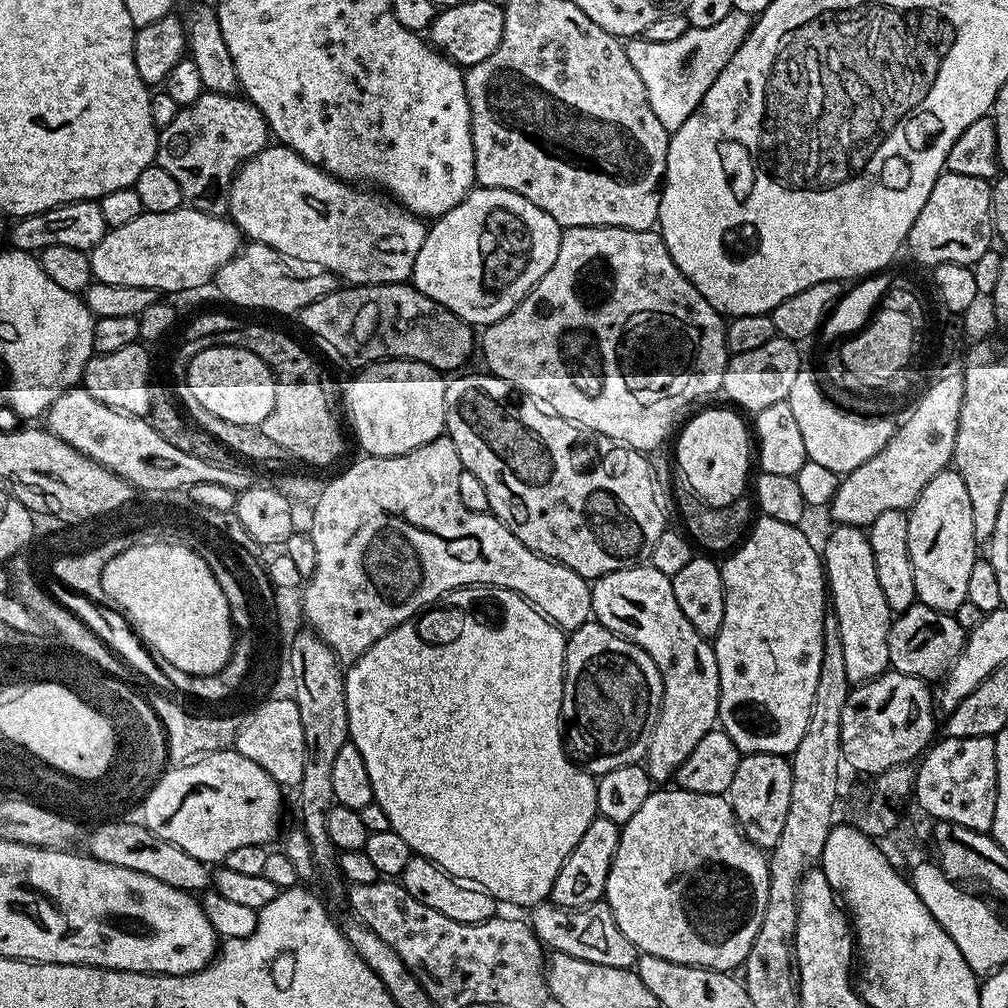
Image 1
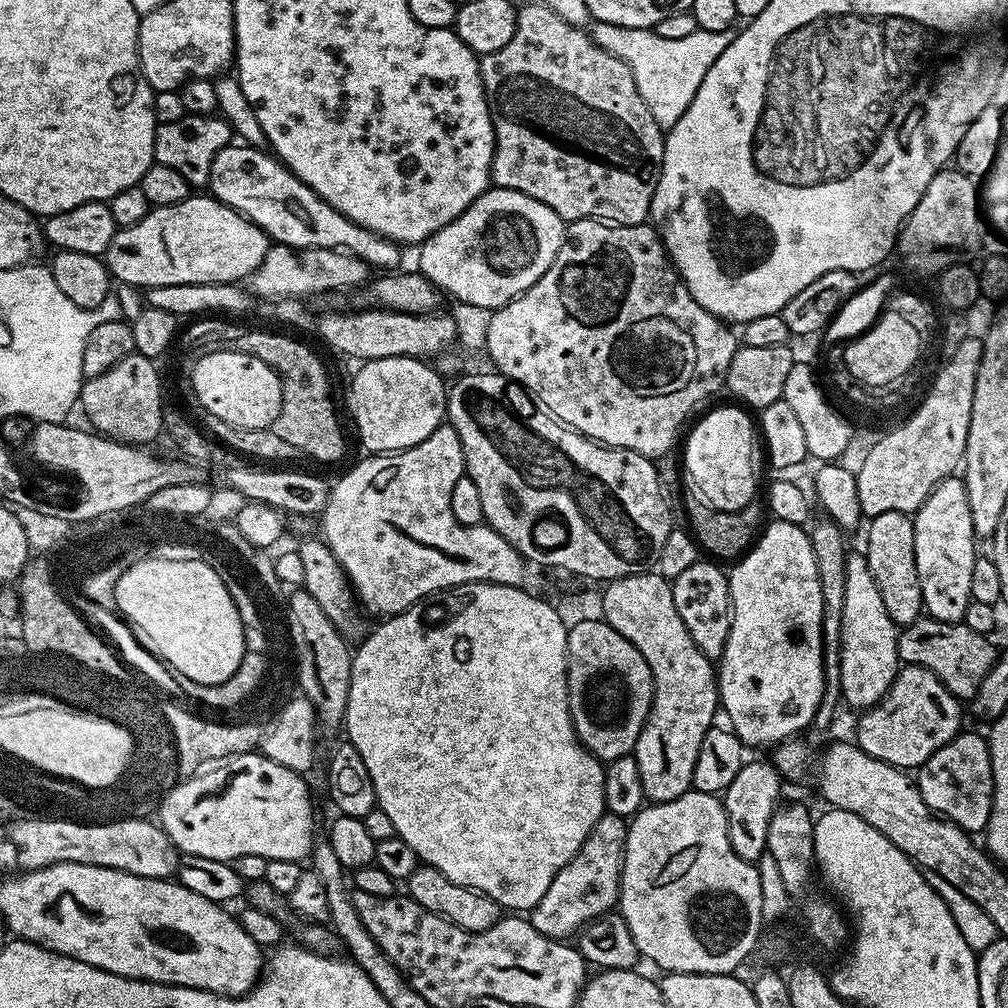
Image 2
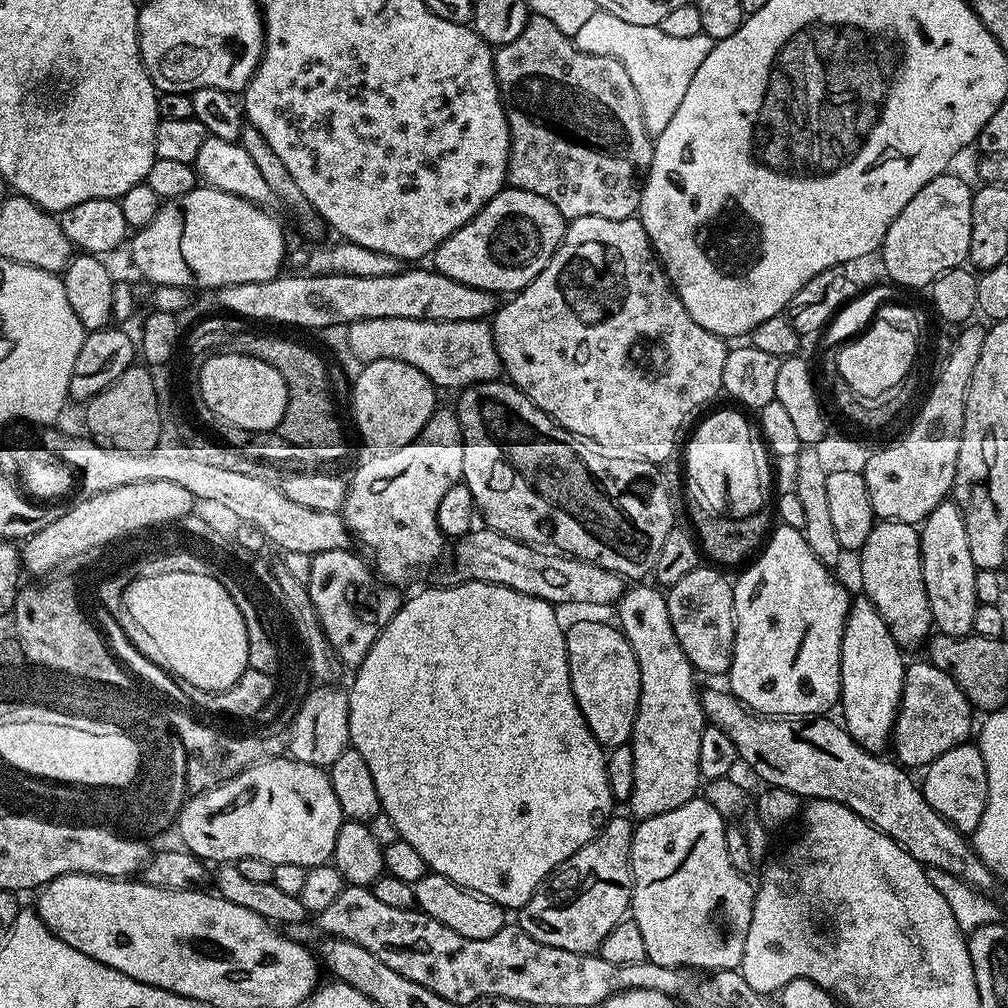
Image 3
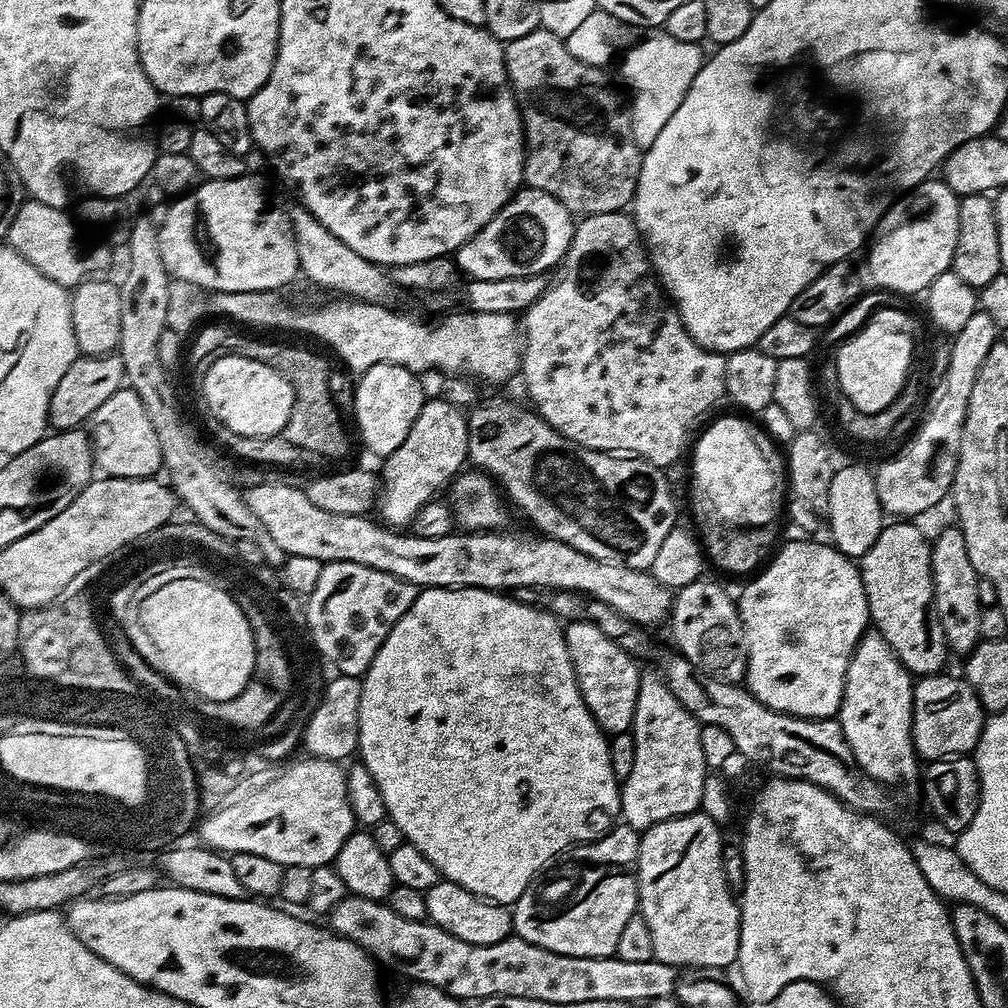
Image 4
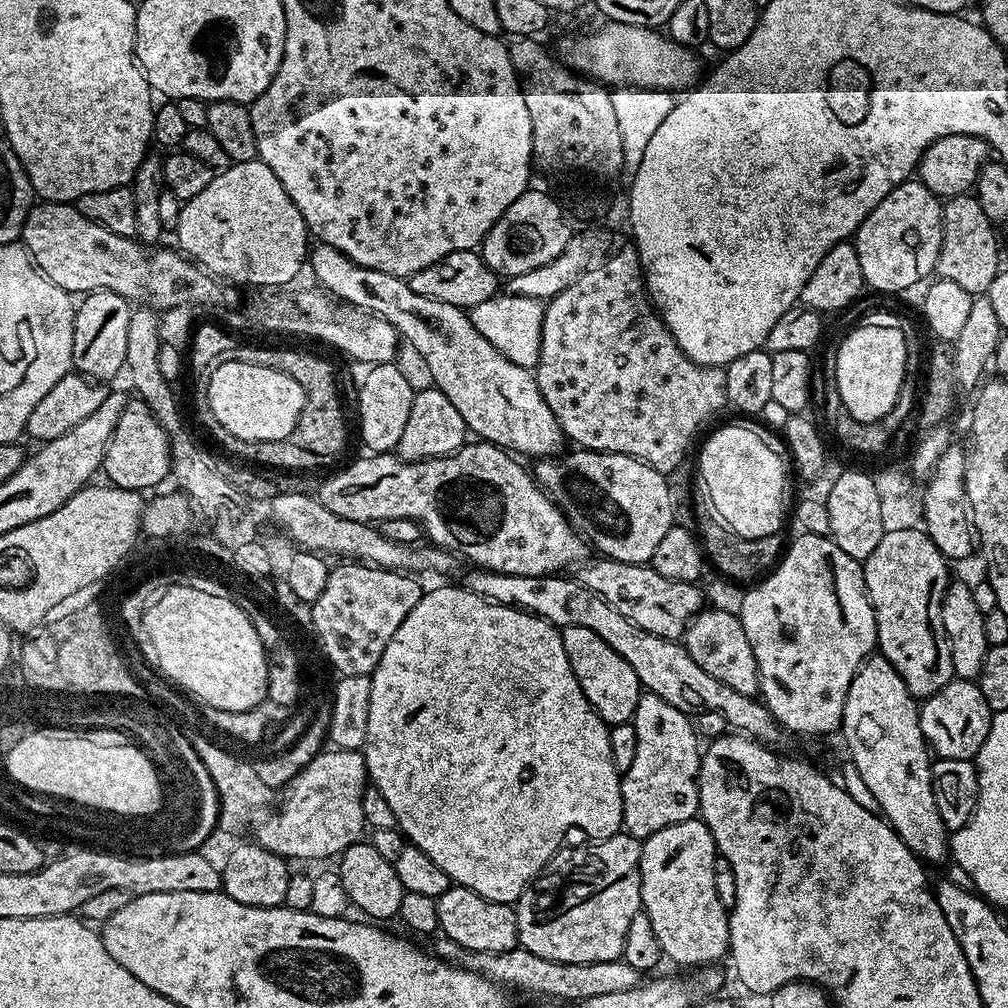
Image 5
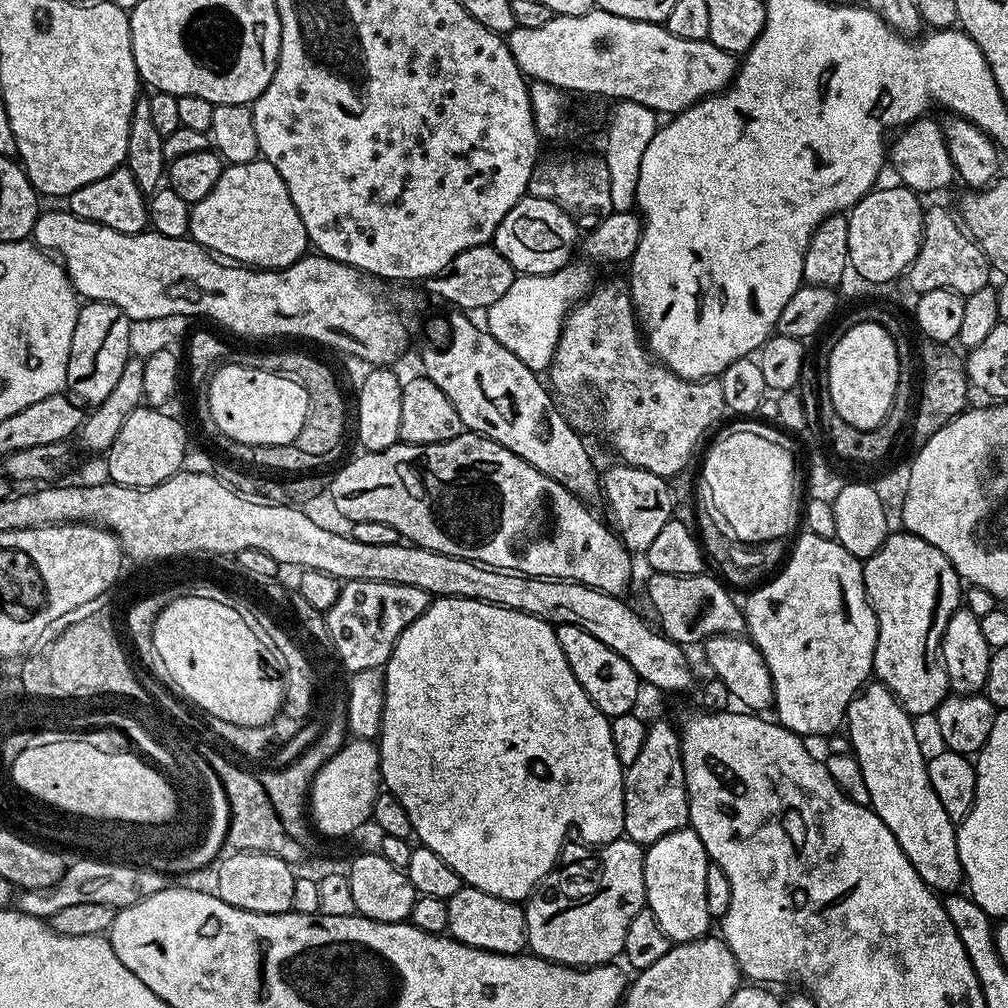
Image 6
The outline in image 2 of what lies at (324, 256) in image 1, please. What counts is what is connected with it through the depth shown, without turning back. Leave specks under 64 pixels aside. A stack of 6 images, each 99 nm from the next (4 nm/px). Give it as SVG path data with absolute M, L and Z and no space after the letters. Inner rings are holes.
M240 142L226 145L218 154L214 154L214 162L210 166L210 178L207 187L211 195L221 200L226 206L233 208L235 212L241 212L250 222L254 222L268 236L269 241L285 244L291 248L343 248L344 251L362 258L373 269L392 270L397 267L400 260L401 249L391 240L383 240L381 236L375 236L370 230L350 222L334 206L330 206L306 182L302 182L286 165L281 164L275 155L267 151L250 148Z

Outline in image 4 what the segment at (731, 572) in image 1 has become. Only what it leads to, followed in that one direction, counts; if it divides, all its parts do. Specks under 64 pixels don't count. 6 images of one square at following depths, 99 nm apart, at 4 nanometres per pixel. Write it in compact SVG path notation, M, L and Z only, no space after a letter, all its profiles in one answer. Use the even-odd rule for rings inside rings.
M800 539L804 540L792 540L789 544L781 543L775 555L767 561L763 571L753 575L751 579L749 579L753 580L745 586L744 593L738 596L740 620L744 624L744 643L748 650L746 687L748 691L753 692L766 707L772 708L775 712L785 712L787 716L800 716L803 720L826 720L835 717L840 711L848 663L854 654L854 650L858 646L858 642L864 637L865 632L869 631L870 617L868 614L868 603L866 602L866 590L864 589L864 583L860 577L859 567L857 567L849 557L843 556L831 543L815 544L815 542L812 541L815 539Z

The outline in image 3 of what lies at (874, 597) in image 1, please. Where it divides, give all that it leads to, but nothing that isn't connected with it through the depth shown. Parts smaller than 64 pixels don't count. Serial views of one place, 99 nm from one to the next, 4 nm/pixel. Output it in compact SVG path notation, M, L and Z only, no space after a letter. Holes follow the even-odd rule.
M857 595L848 605L848 620L844 624L842 646L840 647L840 698L838 708L844 711L843 727L854 738L854 742L868 752L883 753L889 747L892 728L896 725L896 712L900 708L900 699L904 689L905 653L899 644L894 642L882 614L870 602L867 596Z

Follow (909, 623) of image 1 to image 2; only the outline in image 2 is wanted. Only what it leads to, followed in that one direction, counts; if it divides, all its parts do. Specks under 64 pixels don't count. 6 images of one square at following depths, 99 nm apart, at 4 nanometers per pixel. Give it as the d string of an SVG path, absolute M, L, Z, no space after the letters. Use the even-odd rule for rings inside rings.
M921 615L913 624L903 625L898 636L898 654L904 664L922 666L930 670L961 702L970 702L974 694L978 694L978 686L982 686L982 678L986 678L996 664L998 648L992 645L989 637L970 630L963 622L951 624L935 620L933 616Z

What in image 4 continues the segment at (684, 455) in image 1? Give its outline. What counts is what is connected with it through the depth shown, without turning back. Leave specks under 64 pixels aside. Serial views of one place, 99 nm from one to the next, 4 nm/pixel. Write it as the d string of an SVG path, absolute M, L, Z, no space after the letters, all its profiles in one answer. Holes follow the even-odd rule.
M724 416L716 420L700 436L696 444L696 453L692 456L690 472L694 484L704 491L707 507L719 516L726 524L737 528L760 528L763 524L772 524L775 516L781 515L786 504L786 476L782 471L782 460L776 456L768 457L762 441L756 437L756 432L743 420L745 417Z

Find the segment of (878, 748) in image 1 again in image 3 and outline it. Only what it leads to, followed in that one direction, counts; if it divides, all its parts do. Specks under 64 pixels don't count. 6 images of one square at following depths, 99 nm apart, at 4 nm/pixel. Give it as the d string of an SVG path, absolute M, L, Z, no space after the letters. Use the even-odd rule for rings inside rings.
M921 662L909 663L904 670L904 689L900 699L900 708L896 712L896 725L892 728L891 751L896 751L895 759L905 769L923 769L937 760L946 750L965 743L973 735L972 716L974 709L966 694L958 690L958 682L950 678L938 666Z

